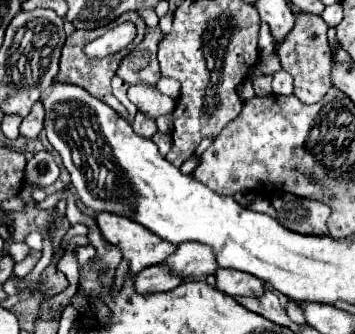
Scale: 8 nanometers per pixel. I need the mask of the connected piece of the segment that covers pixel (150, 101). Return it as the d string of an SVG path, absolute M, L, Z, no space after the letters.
M134 84L134 86L130 86L128 98L148 118L158 118L160 114L168 114L176 106L172 102L172 98L160 94L156 88L152 88L148 84Z

